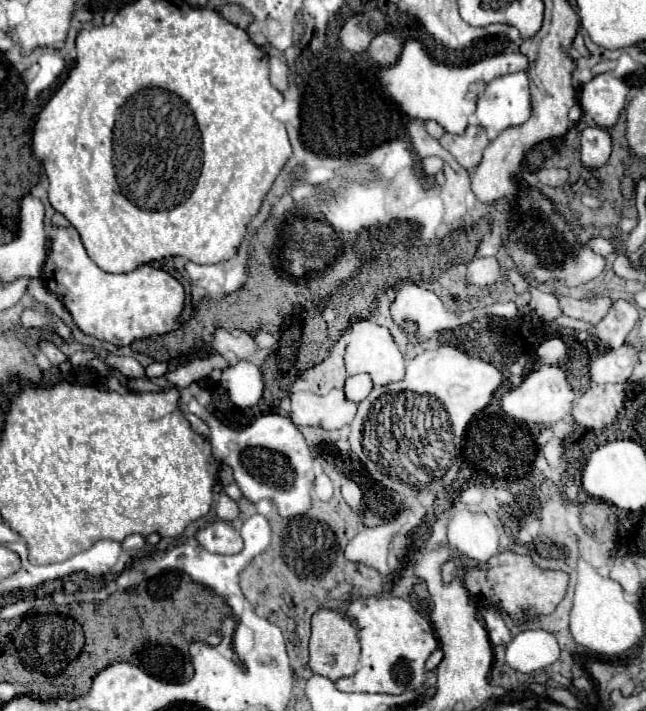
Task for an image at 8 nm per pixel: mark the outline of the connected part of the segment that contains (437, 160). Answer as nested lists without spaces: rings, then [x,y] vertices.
[[[425,157],[425,159],[423,159],[423,171],[425,171],[425,175],[429,175],[429,177],[437,175],[437,173],[441,171],[441,167],[443,167],[443,159],[441,159],[441,157]]]

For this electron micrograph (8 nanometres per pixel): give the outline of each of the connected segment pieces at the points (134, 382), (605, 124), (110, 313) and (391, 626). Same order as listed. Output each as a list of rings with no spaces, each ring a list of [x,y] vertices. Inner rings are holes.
[[[139,377],[139,379],[127,379],[127,385],[131,391],[139,391],[139,393],[145,393],[145,391],[161,391],[157,385],[151,383],[149,377]]]
[[[601,73],[583,85],[579,103],[601,129],[611,129],[625,111],[627,93],[629,87],[621,79],[611,73]]]
[[[51,225],[49,237],[53,245],[43,267],[43,283],[49,287],[49,293],[65,305],[85,335],[123,347],[131,345],[135,339],[165,335],[179,327],[185,291],[183,285],[167,271],[139,265],[129,273],[107,273],[89,259],[81,237],[73,227]]]
[[[361,597],[351,601],[347,609],[347,617],[355,621],[359,627],[361,637],[361,663],[353,677],[343,677],[335,681],[335,687],[345,693],[387,693],[387,695],[401,695],[405,691],[417,691],[423,687],[427,679],[425,661],[429,655],[439,647],[439,641],[435,637],[431,621],[407,599],[401,597]]]

